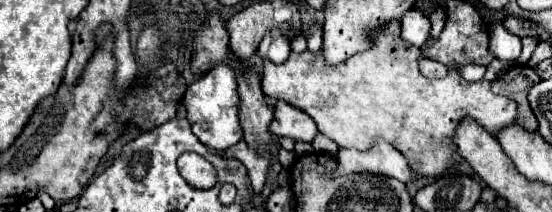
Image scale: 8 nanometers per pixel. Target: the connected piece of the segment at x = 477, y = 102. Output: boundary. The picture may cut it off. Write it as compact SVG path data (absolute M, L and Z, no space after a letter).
M388 21L384 29L370 35L372 47L368 51L356 53L340 65L324 65L322 51L290 53L282 65L264 61L262 91L308 113L320 133L336 141L338 147L364 151L372 145L374 137L384 137L408 159L416 173L436 177L454 165L452 155L456 147L452 135L466 115L496 135L498 129L516 121L516 103L494 95L490 81L470 83L454 69L444 79L422 77L418 71L422 53L404 45L398 27L400 21Z

